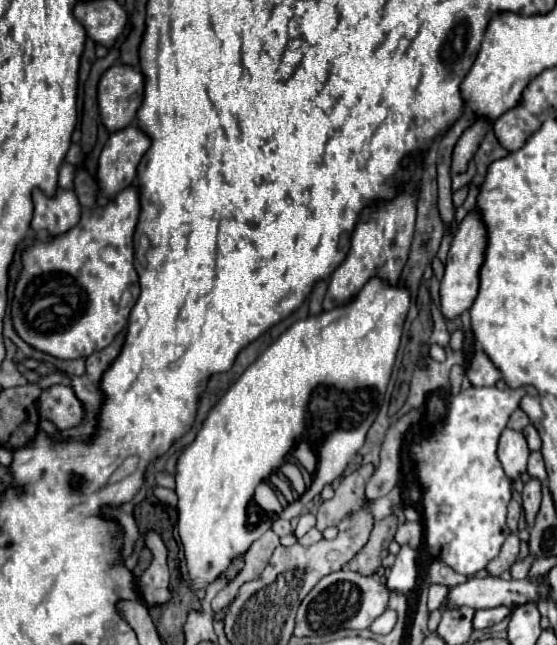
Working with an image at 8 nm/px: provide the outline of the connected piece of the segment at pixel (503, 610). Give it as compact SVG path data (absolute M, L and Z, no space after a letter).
M493 607L493 609L479 609L473 617L473 627L475 629L485 629L491 627L495 623L499 623L501 619L505 619L511 613L509 607Z

